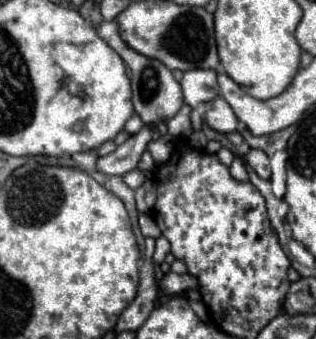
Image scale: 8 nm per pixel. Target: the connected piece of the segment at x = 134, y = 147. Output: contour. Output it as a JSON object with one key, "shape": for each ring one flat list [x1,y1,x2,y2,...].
{"shape":[[143,125,143,129,135,135,131,135,123,145,119,145,113,153,97,159,97,171,107,175,125,175,137,167,137,161,141,153,147,149,147,143,151,141,155,127]]}

